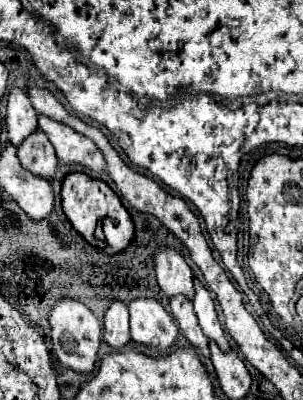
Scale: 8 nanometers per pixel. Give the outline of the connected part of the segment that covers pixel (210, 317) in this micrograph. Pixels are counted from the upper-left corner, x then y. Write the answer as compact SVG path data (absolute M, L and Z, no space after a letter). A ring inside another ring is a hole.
M194 277L194 289L196 289L196 295L194 295L194 311L198 315L198 323L204 331L204 335L208 339L214 339L218 343L218 347L222 351L228 351L230 345L228 345L228 339L226 339L226 333L218 321L218 315L216 315L216 309L214 309L214 301L208 293L208 289Z

